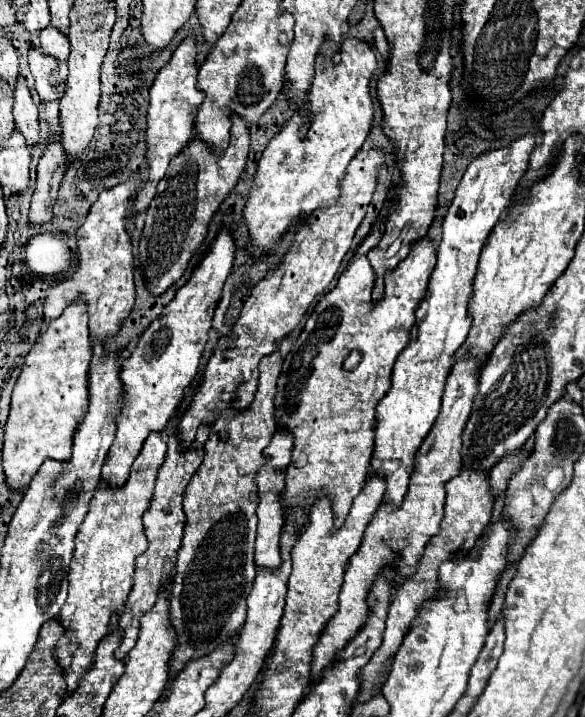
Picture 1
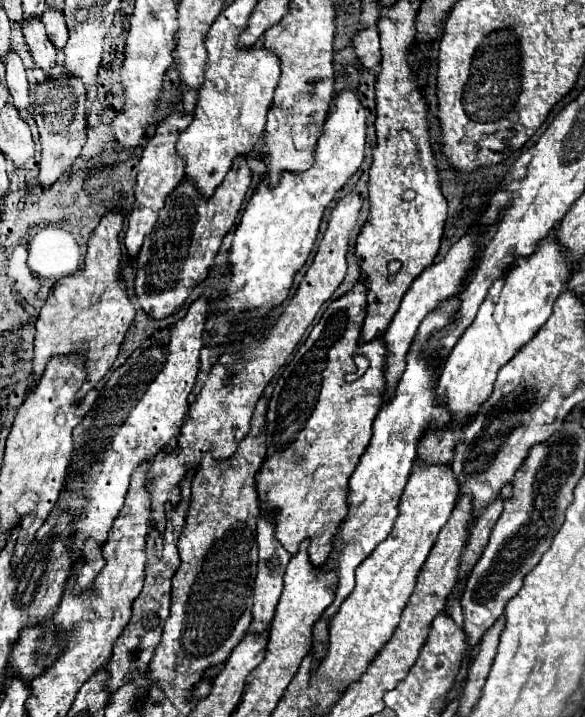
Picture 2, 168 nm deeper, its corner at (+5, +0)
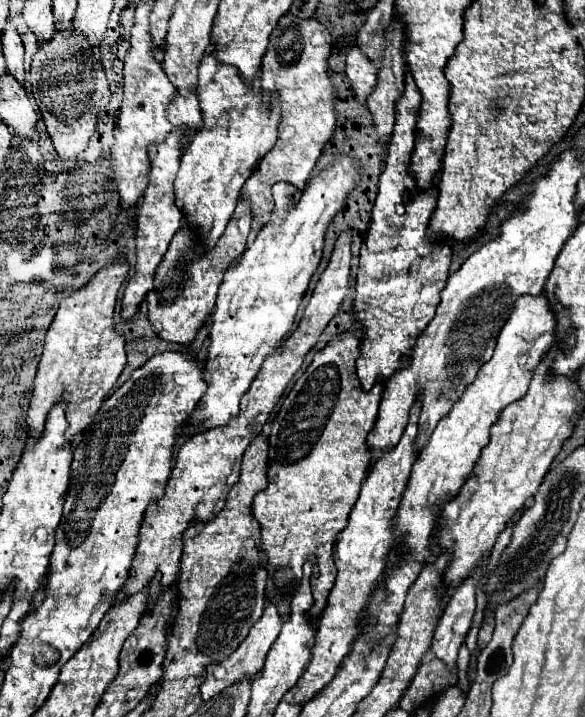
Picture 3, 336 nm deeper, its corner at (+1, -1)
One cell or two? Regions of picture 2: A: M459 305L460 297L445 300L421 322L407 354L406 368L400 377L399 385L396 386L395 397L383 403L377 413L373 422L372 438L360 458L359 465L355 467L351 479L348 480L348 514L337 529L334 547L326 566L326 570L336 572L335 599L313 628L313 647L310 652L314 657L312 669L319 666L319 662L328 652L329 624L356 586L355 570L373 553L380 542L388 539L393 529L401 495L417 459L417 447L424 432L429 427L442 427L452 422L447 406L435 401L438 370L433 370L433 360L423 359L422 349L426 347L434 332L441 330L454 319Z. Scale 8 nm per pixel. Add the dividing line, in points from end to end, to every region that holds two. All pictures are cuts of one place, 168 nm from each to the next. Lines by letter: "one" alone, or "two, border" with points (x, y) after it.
A: one

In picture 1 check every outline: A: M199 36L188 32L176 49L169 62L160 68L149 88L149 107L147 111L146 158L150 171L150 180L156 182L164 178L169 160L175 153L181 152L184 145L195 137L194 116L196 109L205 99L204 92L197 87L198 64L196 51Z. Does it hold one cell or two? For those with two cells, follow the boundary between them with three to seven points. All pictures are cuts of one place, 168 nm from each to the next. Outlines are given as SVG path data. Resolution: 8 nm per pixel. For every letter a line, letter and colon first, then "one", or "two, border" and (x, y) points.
A: one

